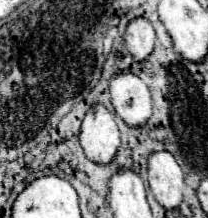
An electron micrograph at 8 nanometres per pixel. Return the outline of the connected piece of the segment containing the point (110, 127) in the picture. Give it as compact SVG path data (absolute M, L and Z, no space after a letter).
M93 105L81 123L79 133L85 155L95 163L109 163L119 147L119 129L113 113L105 105Z

